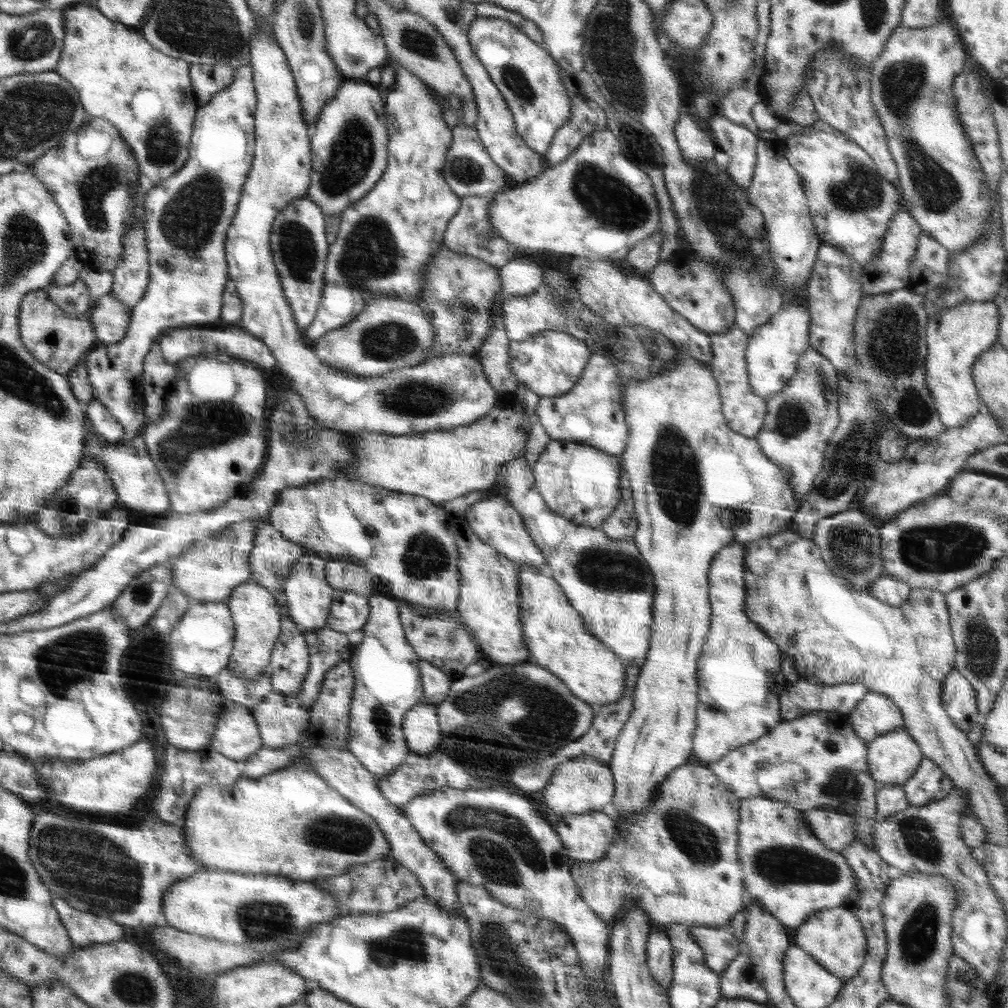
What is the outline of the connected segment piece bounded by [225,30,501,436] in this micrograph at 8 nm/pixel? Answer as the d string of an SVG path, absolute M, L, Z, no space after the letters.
M255 30L255 34L253 34L253 38L251 38L251 43L249 44L249 48L250 48L249 51L250 51L250 56L251 56L250 67L252 67L252 70L253 70L253 83L254 83L254 86L255 86L256 98L257 98L257 105L256 105L256 110L255 110L255 143L254 143L254 146L253 146L254 159L252 160L251 169L250 169L248 178L246 178L246 182L244 183L244 186L243 186L242 196L240 197L238 206L236 207L236 214L234 214L233 224L229 228L228 238L226 239L226 242L225 242L225 252L226 252L226 257L227 257L227 260L228 260L230 279L232 279L233 283L236 285L238 296L240 297L240 300L242 301L242 304L243 304L240 326L242 328L244 328L246 331L248 331L252 336L254 336L254 338L257 338L258 340L261 340L272 351L272 355L274 356L274 359L277 361L277 365L280 368L282 368L282 370L284 370L284 374L286 374L286 376L284 376L284 377L288 378L288 383L292 387L291 390L294 393L298 394L298 396L300 396L300 399L304 403L304 408L307 411L307 413L310 415L310 418L314 419L318 424L321 424L324 428L328 428L328 430L334 430L338 433L345 433L345 432L376 432L376 434L383 434L383 435L396 435L396 436L406 435L406 436L408 436L408 435L418 435L420 433L426 433L426 432L430 432L430 431L447 431L447 430L450 430L450 429L453 429L453 428L456 428L456 427L461 427L462 425L468 425L470 423L474 423L476 420L481 419L488 412L490 412L490 410L492 410L492 408L494 408L494 406L496 404L498 404L501 399L500 399L500 395L498 393L496 393L494 391L494 389L492 389L492 387L490 387L490 380L486 379L486 373L484 373L484 371L482 371L482 364L480 362L480 358L477 358L476 355L464 356L464 355L458 355L458 354L456 354L456 355L450 354L450 356L442 356L440 358L435 358L434 360L428 360L426 362L422 362L419 366L414 366L414 367L411 367L411 368L394 369L394 371L390 371L390 372L386 373L386 375L379 375L379 376L376 376L376 377L356 377L355 375L348 375L347 373L342 374L342 372L340 372L336 369L332 369L331 367L324 366L323 362L320 361L320 358L318 358L316 353L314 351L312 351L304 343L304 341L302 339L302 336L300 335L302 333L302 331L300 331L299 328L297 328L297 324L296 324L296 321L294 320L294 315L293 315L292 309L290 308L289 301L284 296L283 288L282 288L282 285L281 285L281 280L280 280L280 277L278 276L278 272L276 272L276 267L275 267L275 264L274 264L274 259L272 258L272 253L271 253L271 248L270 248L270 233L271 233L271 228L272 228L275 216L288 203L292 202L294 199L303 198L307 194L308 187L310 186L310 173L313 171L312 170L312 165L311 165L311 163L312 163L312 151L311 151L312 128L306 126L305 117L302 114L301 100L298 98L295 78L293 77L292 71L290 70L289 64L287 63L287 58L286 58L285 52L280 48L280 45L277 43L277 41L275 39L272 39L272 37L269 37L265 33L262 33L259 30Z

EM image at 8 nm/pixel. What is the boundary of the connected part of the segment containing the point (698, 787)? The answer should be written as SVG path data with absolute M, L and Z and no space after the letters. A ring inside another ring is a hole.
M686 763L681 767L675 768L666 777L662 784L658 785L657 795L653 798L653 803L639 815L625 822L625 825L617 827L619 833L618 839L614 840L614 846L606 852L606 858L598 860L597 863L577 863L571 861L571 876L575 885L579 889L581 898L586 902L586 905L598 915L604 922L610 926L619 919L618 913L626 911L628 903L632 901L634 905L638 905L640 909L644 909L644 913L653 924L668 925L672 923L685 924L688 927L724 927L728 926L729 920L738 913L745 910L747 903L745 895L745 884L742 879L742 866L738 859L738 823L740 798L738 798L725 782L722 782L713 772L701 765L695 766Z

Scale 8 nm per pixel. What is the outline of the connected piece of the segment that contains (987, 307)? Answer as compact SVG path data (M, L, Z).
M967 300L954 308L945 308L935 314L927 322L927 358L925 384L935 404L939 420L946 428L966 425L981 408L981 398L972 379L974 362L996 343L999 331L1000 315L997 304L993 300Z

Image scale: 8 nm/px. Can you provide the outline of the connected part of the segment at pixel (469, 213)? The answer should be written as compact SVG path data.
M508 178L501 192L492 192L482 196L461 197L460 208L450 218L450 222L448 222L442 245L449 248L452 252L457 252L457 254L465 254L465 256L484 260L490 263L490 266L498 269L501 269L507 262L516 258L518 253L513 246L503 240L501 236L498 236L495 228L491 228L487 211L489 204L495 199L498 193L508 192L514 186L516 184Z

